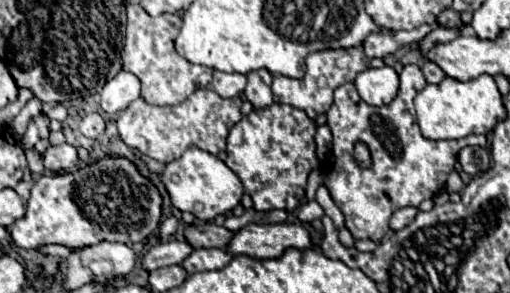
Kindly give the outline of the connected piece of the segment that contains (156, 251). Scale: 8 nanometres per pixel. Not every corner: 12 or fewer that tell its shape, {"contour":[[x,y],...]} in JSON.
{"contour":[[166,241],[144,255],[142,267],[154,271],[182,263],[194,247]]}

